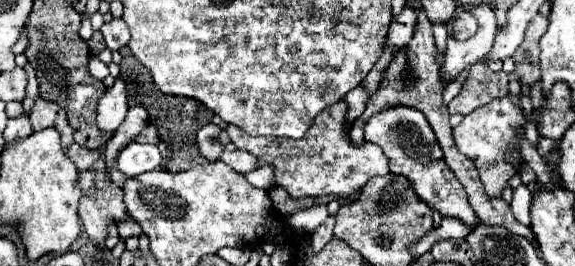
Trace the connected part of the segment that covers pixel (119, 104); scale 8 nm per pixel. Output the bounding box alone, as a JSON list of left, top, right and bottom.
[96,77,128,131]

